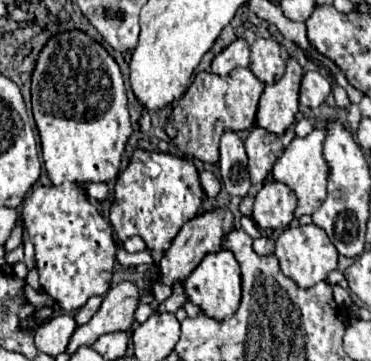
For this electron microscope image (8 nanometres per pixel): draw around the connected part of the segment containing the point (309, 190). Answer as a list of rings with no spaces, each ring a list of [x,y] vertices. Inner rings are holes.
[[[315,128],[309,136],[295,138],[273,166],[273,180],[283,182],[297,196],[295,218],[301,218],[303,214],[313,214],[327,196],[327,164],[323,160],[323,136],[325,130]]]

